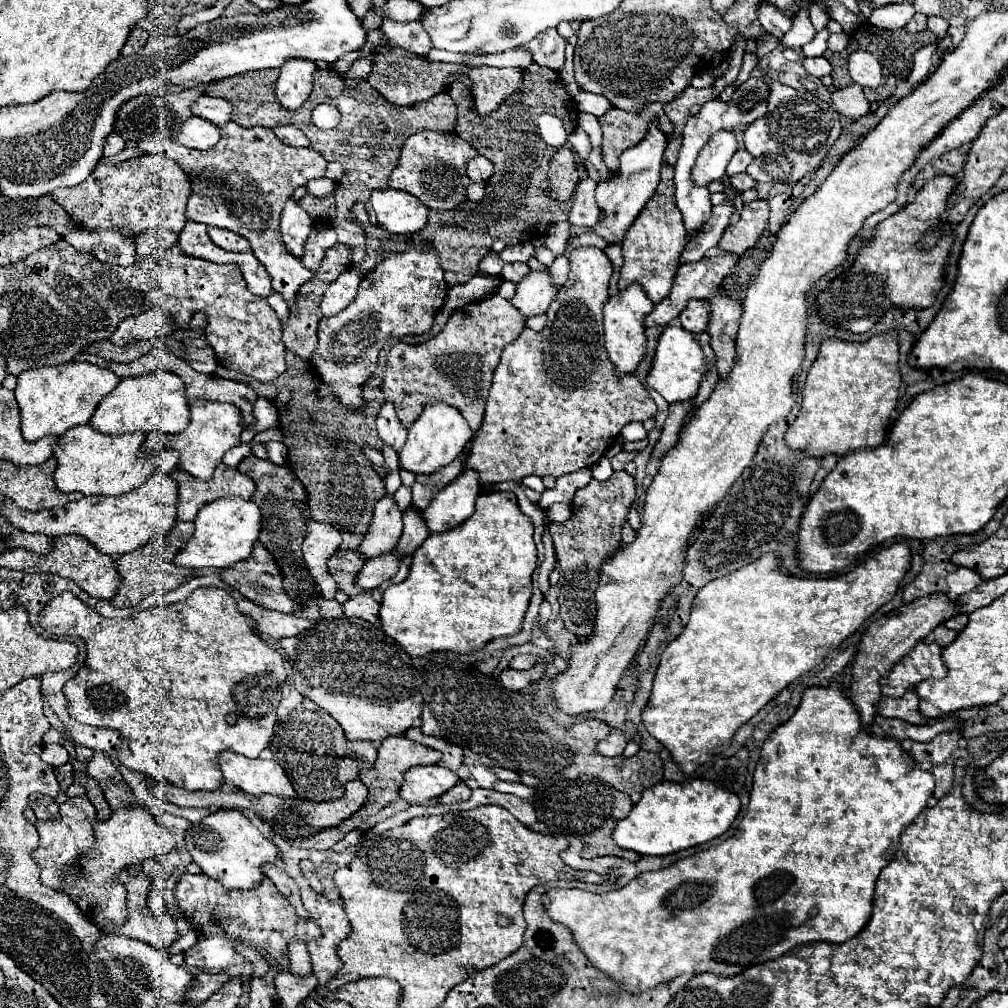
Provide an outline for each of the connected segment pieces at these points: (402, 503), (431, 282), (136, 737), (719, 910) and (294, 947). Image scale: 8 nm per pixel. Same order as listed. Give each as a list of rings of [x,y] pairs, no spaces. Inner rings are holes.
[[[401,485],[401,487],[397,489],[397,493],[395,493],[395,499],[397,499],[399,509],[405,511],[405,509],[411,505],[411,489],[405,487],[405,485]]]
[[[433,247],[385,255],[373,271],[365,273],[357,289],[357,299],[353,299],[353,303],[341,313],[319,321],[319,345],[313,351],[311,363],[321,379],[331,385],[333,395],[337,395],[341,403],[361,409],[363,399],[359,387],[373,375],[385,341],[403,335],[427,333],[437,311],[443,307],[447,289],[441,259]]]
[[[215,587],[195,589],[185,601],[179,601],[179,603],[173,603],[173,605],[167,605],[167,607],[151,607],[151,609],[139,611],[137,615],[131,615],[131,617],[125,617],[125,619],[105,619],[103,615],[97,615],[91,607],[85,607],[85,603],[81,603],[81,599],[77,599],[73,593],[61,593],[43,609],[41,625],[53,635],[77,635],[77,637],[85,639],[87,663],[63,687],[63,693],[69,699],[69,713],[79,723],[89,723],[89,725],[109,727],[109,729],[121,731],[121,737],[125,741],[123,741],[123,747],[119,749],[119,759],[127,769],[149,775],[149,777],[153,777],[161,783],[173,783],[173,785],[183,787],[187,791],[199,791],[199,789],[201,791],[215,791],[223,783],[221,769],[217,767],[219,751],[233,749],[233,751],[241,751],[247,757],[259,757],[259,753],[263,749],[267,749],[271,727],[275,729],[275,723],[277,723],[277,703],[281,701],[281,691],[287,683],[285,659],[277,649],[273,649],[267,641],[261,639],[253,619],[249,619],[249,617],[245,617],[237,611],[237,601],[225,589],[215,589]],[[261,671],[265,673],[265,677],[267,677],[265,681],[269,685],[261,685]],[[229,713],[237,715],[235,725],[227,725],[225,717]]]
[[[837,685],[829,687],[809,687],[801,703],[795,711],[795,715],[779,725],[763,743],[761,757],[755,767],[755,777],[753,777],[753,787],[751,787],[751,799],[747,807],[747,815],[743,817],[741,825],[733,833],[731,839],[727,839],[723,845],[713,845],[709,849],[697,851],[691,857],[679,859],[673,865],[661,869],[661,871],[647,871],[637,875],[631,883],[617,891],[609,893],[589,893],[583,889],[549,889],[547,893],[541,895],[541,901],[547,909],[547,915],[565,925],[577,947],[583,951],[583,955],[591,961],[593,967],[609,975],[619,987],[627,993],[641,993],[649,991],[651,987],[657,987],[661,983],[667,983],[679,975],[699,975],[699,973],[713,973],[717,977],[733,977],[739,975],[741,971],[759,965],[763,961],[777,959],[785,953],[789,953],[793,947],[807,945],[807,943],[817,943],[817,941],[829,941],[829,943],[845,943],[853,939],[869,921],[871,917],[871,907],[873,907],[873,889],[879,871],[893,861],[893,855],[897,853],[901,833],[913,823],[913,819],[925,809],[929,797],[933,795],[935,787],[935,777],[927,771],[923,771],[909,753],[903,753],[901,743],[897,743],[891,737],[875,737],[867,735],[861,729],[861,719],[853,703],[841,693]]]
[[[291,943],[289,947],[289,959],[291,959],[291,973],[297,975],[309,975],[311,973],[311,959],[307,953],[307,945],[303,943]]]

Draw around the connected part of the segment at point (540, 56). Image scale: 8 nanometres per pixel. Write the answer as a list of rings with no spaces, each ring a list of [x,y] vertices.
[[[553,27],[549,31],[541,31],[537,39],[531,39],[529,43],[521,45],[521,49],[527,49],[533,59],[539,61],[539,65],[549,65],[559,71],[561,63],[565,63],[565,45],[567,41]]]

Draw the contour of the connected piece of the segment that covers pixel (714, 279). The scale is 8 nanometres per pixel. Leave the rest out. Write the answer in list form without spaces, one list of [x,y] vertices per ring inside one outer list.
[[[721,253],[721,255],[717,255],[717,257],[705,257],[705,259],[701,259],[701,261],[695,261],[695,263],[685,263],[685,265],[681,265],[679,269],[677,269],[677,275],[675,275],[675,279],[673,279],[673,285],[671,285],[671,293],[663,299],[663,301],[659,301],[659,303],[655,303],[653,305],[653,311],[643,319],[643,325],[645,327],[653,327],[653,325],[669,325],[675,317],[679,317],[679,313],[685,309],[685,305],[687,305],[687,301],[689,299],[709,299],[715,291],[717,291],[717,287],[723,283],[723,277],[727,277],[727,275],[731,275],[733,271],[735,271],[735,263],[737,263],[737,259],[733,257],[733,255],[729,255],[729,253]]]

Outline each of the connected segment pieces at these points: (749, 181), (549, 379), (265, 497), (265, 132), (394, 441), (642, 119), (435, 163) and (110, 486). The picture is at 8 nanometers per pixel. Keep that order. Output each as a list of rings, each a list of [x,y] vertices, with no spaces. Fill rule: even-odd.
[[[747,173],[733,175],[733,177],[731,177],[731,183],[733,183],[733,187],[735,187],[737,191],[745,191],[745,189],[755,187],[755,179],[753,179],[753,177],[749,177]]]
[[[577,247],[569,261],[569,279],[547,309],[545,329],[533,331],[525,327],[521,335],[505,347],[495,369],[485,419],[471,441],[473,447],[469,451],[469,461],[465,463],[465,469],[479,471],[481,485],[521,481],[527,475],[561,477],[591,467],[603,457],[627,423],[645,421],[657,413],[657,405],[647,389],[633,375],[617,375],[605,351],[601,307],[609,299],[607,291],[613,273],[611,261],[597,247]]]
[[[255,455],[245,457],[237,469],[241,473],[247,473],[255,483],[257,491],[253,495],[253,501],[261,509],[261,533],[259,541],[263,547],[269,549],[273,559],[277,561],[281,575],[283,575],[283,585],[285,593],[297,603],[295,605],[295,615],[301,619],[311,619],[311,621],[321,621],[321,619],[331,619],[343,615],[343,607],[335,599],[323,599],[323,595],[315,589],[315,579],[309,575],[309,569],[305,567],[303,553],[301,553],[301,543],[307,531],[307,523],[311,521],[311,511],[309,511],[309,495],[305,487],[299,483],[299,479],[293,475],[293,471],[287,465],[275,465],[267,459],[259,459]]]
[[[235,121],[231,123],[225,123],[221,127],[221,139],[215,147],[207,149],[207,151],[197,151],[197,149],[189,149],[189,147],[181,147],[179,143],[173,143],[173,141],[165,141],[163,143],[163,153],[177,161],[179,165],[193,165],[197,169],[211,169],[213,165],[213,175],[219,175],[219,177],[225,177],[225,185],[223,185],[223,179],[221,179],[221,185],[213,183],[211,185],[207,183],[207,191],[203,195],[197,195],[193,193],[187,201],[187,219],[189,221],[197,221],[197,223],[205,223],[209,227],[223,227],[223,229],[229,229],[229,231],[235,231],[239,235],[243,235],[249,243],[251,243],[251,249],[253,249],[253,255],[265,265],[267,273],[271,275],[273,279],[273,289],[283,293],[287,305],[293,303],[299,287],[309,281],[313,277],[313,271],[311,269],[303,269],[303,263],[301,259],[293,259],[293,255],[289,255],[289,251],[285,251],[285,243],[281,243],[281,229],[279,229],[279,223],[281,223],[281,211],[283,211],[283,205],[285,201],[293,195],[293,191],[299,187],[299,185],[305,185],[309,183],[311,179],[317,179],[317,177],[323,177],[325,175],[325,167],[327,167],[327,161],[317,153],[313,151],[311,147],[289,147],[285,143],[281,143],[273,129],[267,129],[267,127],[241,127],[237,125]],[[235,169],[245,169],[245,179],[237,181],[235,177]]]
[[[385,403],[383,411],[379,411],[379,415],[377,415],[377,431],[379,431],[381,441],[385,445],[391,445],[397,453],[405,445],[407,427],[403,427],[403,423],[397,419],[395,409],[393,409],[391,403]]]
[[[661,103],[645,105],[645,109],[641,109],[639,115],[633,115],[629,111],[619,111],[613,107],[603,117],[599,117],[599,123],[603,129],[603,159],[609,171],[617,171],[621,151],[637,145],[645,137],[647,125],[653,117],[659,117],[661,129],[665,131],[665,135],[673,131],[671,123],[663,113]]]
[[[417,131],[413,133],[399,155],[399,163],[389,177],[389,187],[407,191],[415,195],[429,211],[455,209],[459,203],[467,201],[467,187],[473,183],[467,177],[469,159],[477,157],[477,151],[469,147],[457,133],[437,133],[437,131]]]
[[[91,423],[73,427],[55,447],[55,459],[59,461],[53,479],[59,491],[79,491],[83,495],[123,495],[129,493],[141,483],[145,483],[151,473],[171,473],[177,465],[177,451],[161,453],[143,453],[145,433],[125,433],[125,435],[101,435]]]

